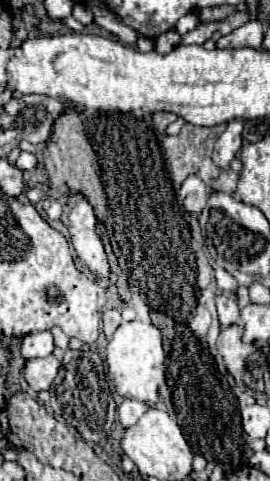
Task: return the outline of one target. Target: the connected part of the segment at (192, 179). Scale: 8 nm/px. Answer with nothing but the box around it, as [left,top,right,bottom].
[180,175,210,213]

